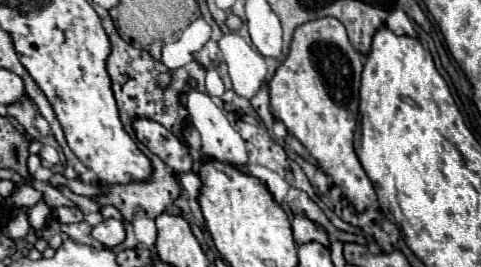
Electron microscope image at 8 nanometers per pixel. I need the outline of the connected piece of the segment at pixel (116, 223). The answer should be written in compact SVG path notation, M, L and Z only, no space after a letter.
M107 218L101 224L97 224L93 228L93 238L99 240L103 246L107 248L115 248L117 244L121 244L125 240L125 228L121 220L115 218Z

